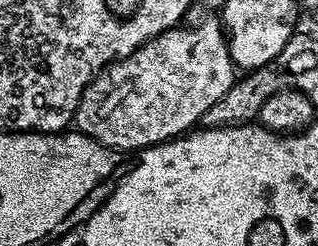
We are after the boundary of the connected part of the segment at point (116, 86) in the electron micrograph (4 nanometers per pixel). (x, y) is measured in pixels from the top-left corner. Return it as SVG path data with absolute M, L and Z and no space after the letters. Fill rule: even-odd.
M209 20L192 29L176 27L149 39L127 57L112 61L98 77L94 77L81 95L73 125L78 132L107 149L147 149L198 126L205 111L209 111L209 107L213 107L213 103L217 103L236 80L237 67L229 55L227 34L218 20Z

